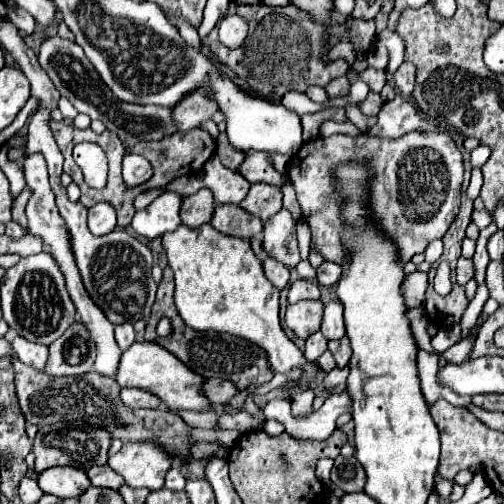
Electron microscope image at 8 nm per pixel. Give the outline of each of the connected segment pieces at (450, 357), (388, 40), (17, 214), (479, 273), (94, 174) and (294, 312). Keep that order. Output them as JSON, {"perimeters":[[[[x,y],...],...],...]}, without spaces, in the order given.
{"perimeters":[[[[476,336],[462,340],[458,344],[455,344],[451,348],[447,349],[443,354],[441,354],[441,356],[444,357],[448,362],[460,364],[467,359],[475,339]]],[[[383,30],[377,36],[379,42],[383,42],[389,50],[389,64],[387,64],[387,72],[395,72],[395,68],[399,68],[399,64],[403,62],[403,40],[389,30]]],[[[23,188],[23,192],[15,198],[13,202],[13,220],[19,222],[23,228],[27,228],[27,218],[25,218],[25,206],[27,200],[31,198],[31,188]]],[[[491,222],[491,224],[489,224],[487,228],[483,228],[481,234],[479,234],[477,250],[475,250],[475,256],[473,256],[473,264],[475,264],[475,276],[473,276],[473,280],[477,282],[477,286],[481,286],[481,284],[485,282],[485,268],[487,268],[487,264],[489,264],[489,254],[487,254],[487,248],[485,248],[487,238],[489,238],[493,232],[497,232],[497,230],[495,222]]],[[[81,142],[73,148],[73,158],[83,170],[85,182],[95,190],[103,190],[108,176],[108,161],[103,148],[95,142]]],[[[303,300],[303,302],[291,304],[291,306],[287,306],[287,314],[285,314],[287,326],[303,340],[309,334],[319,330],[321,318],[323,318],[323,302],[321,300]]]]}

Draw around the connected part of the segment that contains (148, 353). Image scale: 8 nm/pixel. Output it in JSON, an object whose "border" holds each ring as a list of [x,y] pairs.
{"border":[[[135,342],[131,348],[127,348],[119,362],[117,372],[117,384],[121,388],[141,388],[161,398],[161,402],[169,410],[193,410],[193,412],[207,412],[211,408],[209,398],[203,392],[205,378],[187,368],[177,356],[161,348],[153,342]]]}

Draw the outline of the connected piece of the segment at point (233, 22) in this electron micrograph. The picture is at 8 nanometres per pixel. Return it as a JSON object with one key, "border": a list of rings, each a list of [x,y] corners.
{"border":[[[225,16],[219,22],[219,40],[229,48],[239,48],[247,36],[247,22],[239,16]]]}

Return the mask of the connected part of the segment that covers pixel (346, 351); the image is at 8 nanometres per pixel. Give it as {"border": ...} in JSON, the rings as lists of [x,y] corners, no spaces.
{"border":[[[343,336],[339,340],[331,340],[329,342],[329,350],[333,352],[339,368],[343,368],[351,358],[351,348],[349,348],[349,338],[347,336]]]}

